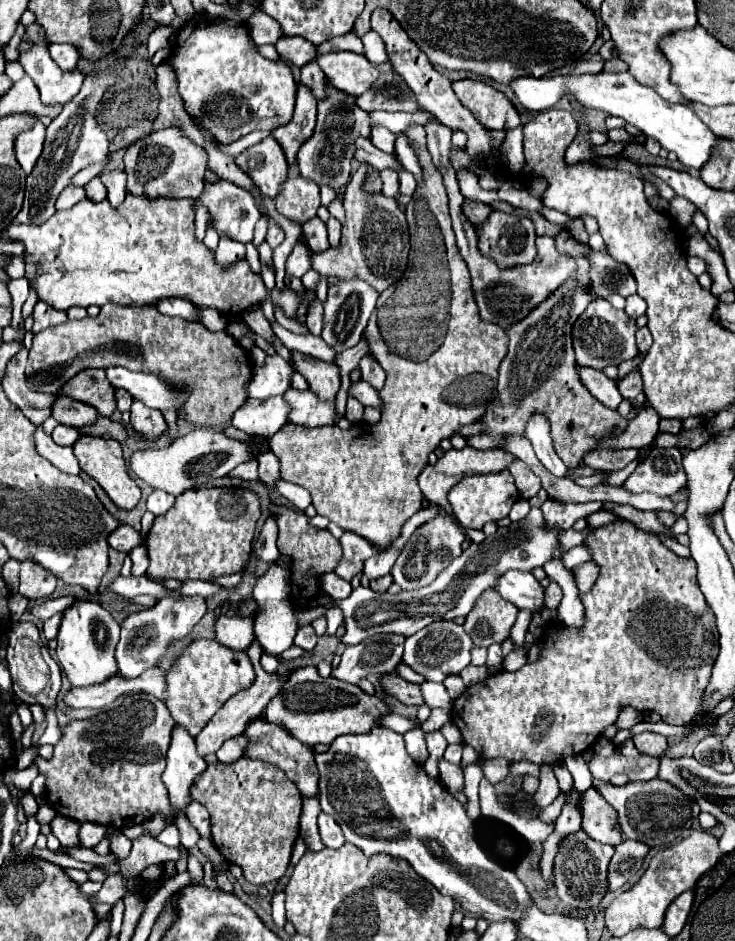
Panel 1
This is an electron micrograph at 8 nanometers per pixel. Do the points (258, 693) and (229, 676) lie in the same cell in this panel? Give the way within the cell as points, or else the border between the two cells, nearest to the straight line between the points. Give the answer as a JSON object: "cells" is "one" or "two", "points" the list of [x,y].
{"cells":"two","points":[[215,714],[229,698],[232,698],[232,695],[239,694],[241,690],[251,686],[254,682],[255,671],[246,650]]}

